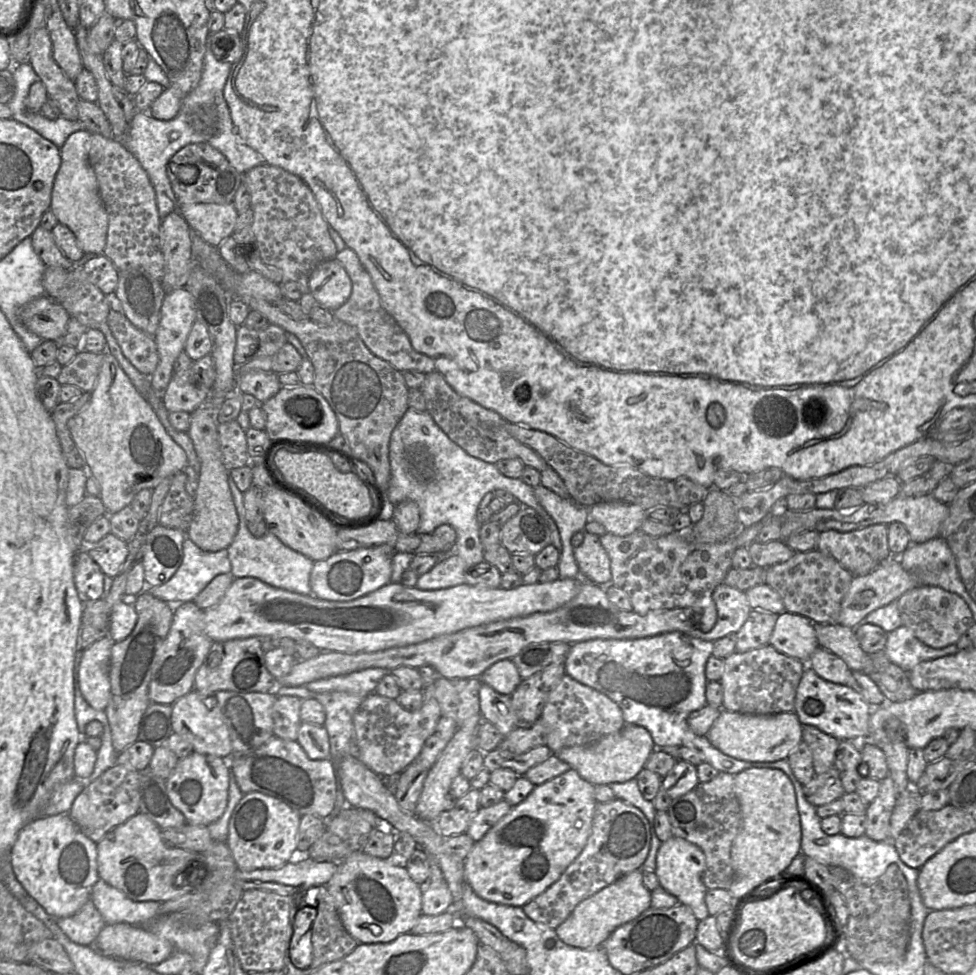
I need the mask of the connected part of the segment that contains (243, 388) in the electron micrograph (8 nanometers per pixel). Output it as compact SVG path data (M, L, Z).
M250 371L238 378L237 391L253 395L262 404L275 396L281 387L277 373Z

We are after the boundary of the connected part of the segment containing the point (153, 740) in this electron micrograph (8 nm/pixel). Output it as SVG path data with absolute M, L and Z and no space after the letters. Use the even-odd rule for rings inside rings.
M151 703L140 724L138 740L150 744L155 749L166 745L172 735L172 705Z

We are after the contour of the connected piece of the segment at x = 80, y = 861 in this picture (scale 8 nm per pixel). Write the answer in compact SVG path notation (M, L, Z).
M68 813L37 817L25 825L11 849L10 863L17 880L27 893L55 919L69 917L78 912L91 899L92 887L99 879L97 844L77 828Z

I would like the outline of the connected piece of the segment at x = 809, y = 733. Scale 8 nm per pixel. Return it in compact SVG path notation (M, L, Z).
M805 725L803 726L803 742L805 742L813 756L813 767L816 775L823 774L834 767L836 752L839 746L839 740L833 736L830 736L815 726Z

